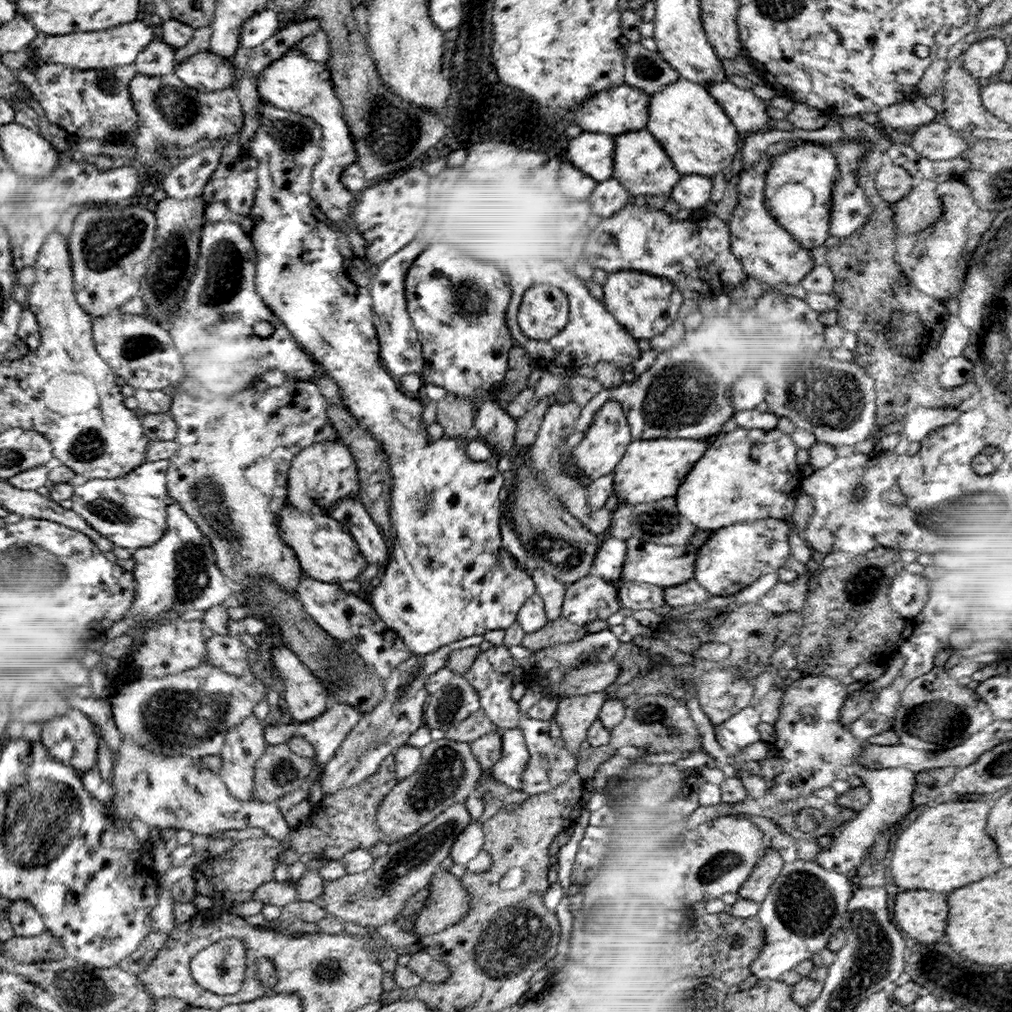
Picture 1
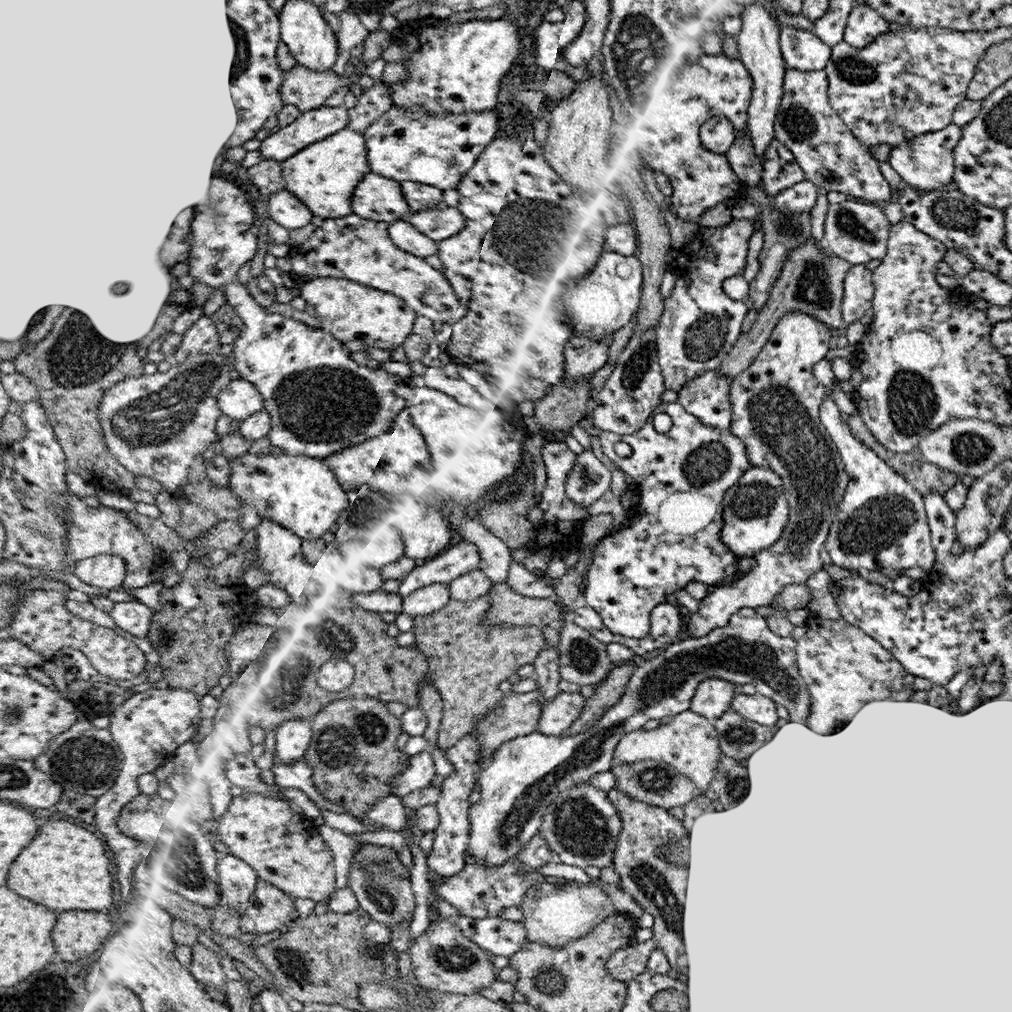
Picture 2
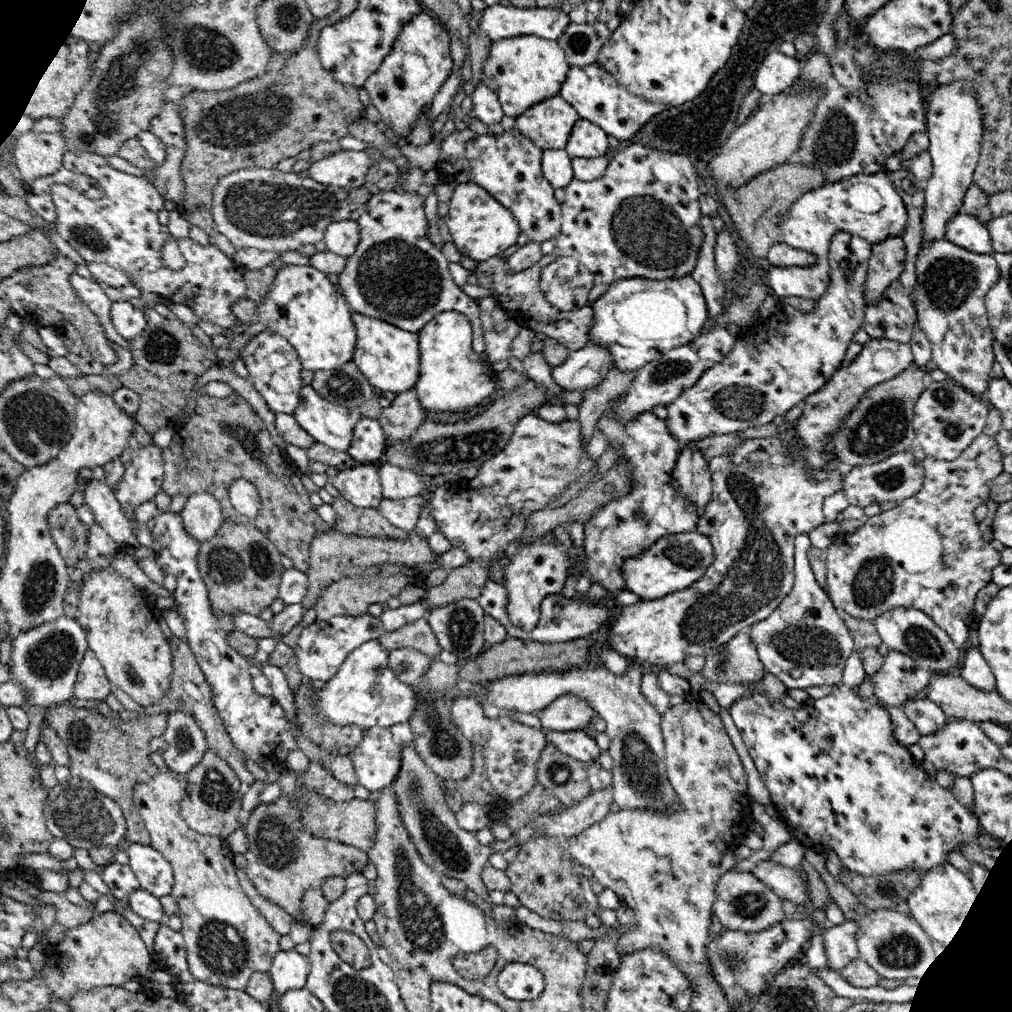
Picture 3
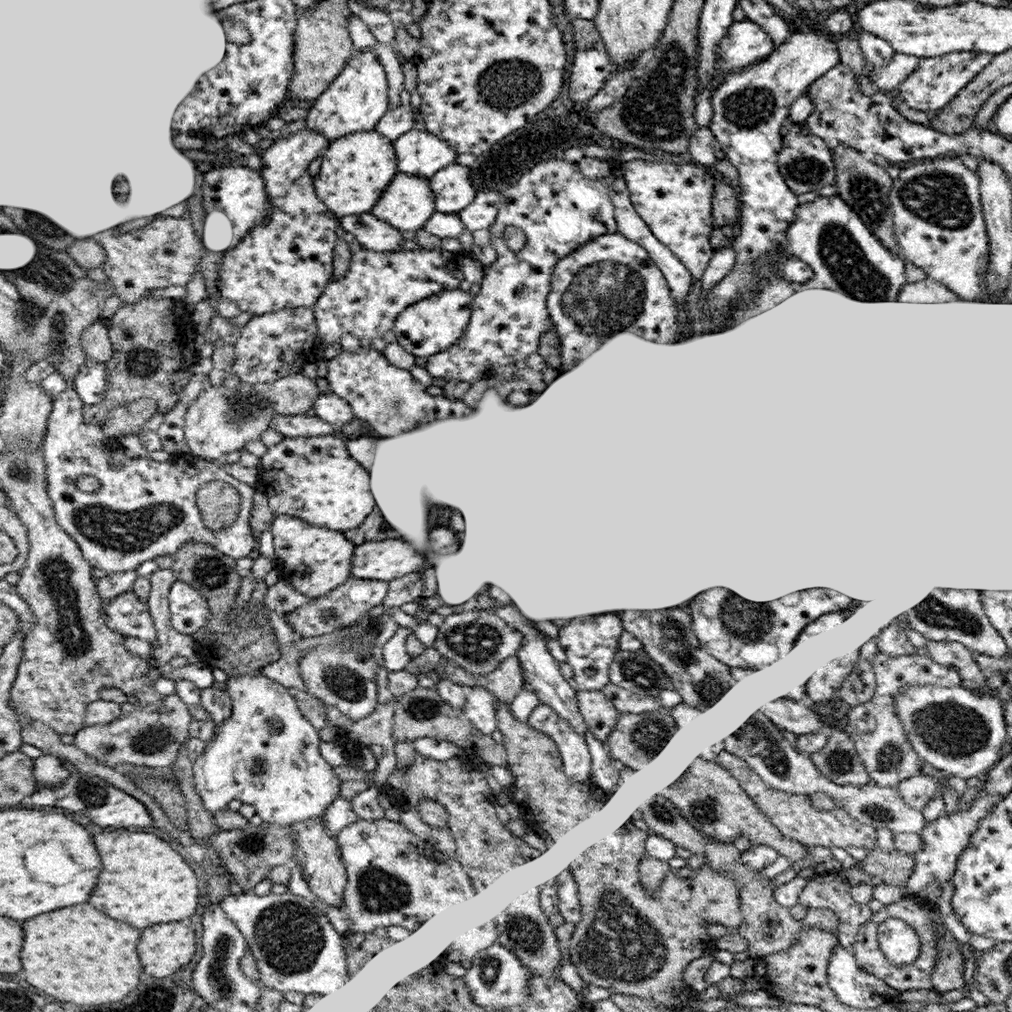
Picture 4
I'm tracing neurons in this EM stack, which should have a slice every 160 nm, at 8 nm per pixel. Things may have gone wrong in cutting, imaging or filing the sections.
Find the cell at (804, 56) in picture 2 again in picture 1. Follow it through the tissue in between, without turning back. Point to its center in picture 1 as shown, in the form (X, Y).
(201, 71)

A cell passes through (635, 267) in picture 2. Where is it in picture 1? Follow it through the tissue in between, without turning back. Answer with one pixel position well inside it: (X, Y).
(455, 304)

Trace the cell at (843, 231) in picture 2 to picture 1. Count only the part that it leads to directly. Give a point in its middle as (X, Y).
(107, 249)

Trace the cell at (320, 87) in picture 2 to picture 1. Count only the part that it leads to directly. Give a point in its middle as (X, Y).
(718, 9)

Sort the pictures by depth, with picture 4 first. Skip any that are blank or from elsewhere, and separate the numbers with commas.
4, 1, 3, 2

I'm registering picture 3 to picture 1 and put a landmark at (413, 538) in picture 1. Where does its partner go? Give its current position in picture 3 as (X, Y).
(571, 505)

